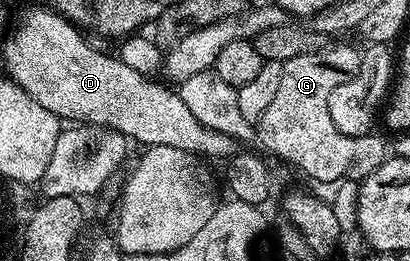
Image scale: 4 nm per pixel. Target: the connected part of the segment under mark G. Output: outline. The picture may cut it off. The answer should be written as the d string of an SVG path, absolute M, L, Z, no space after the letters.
M333 45L323 47L307 55L295 55L295 59L283 64L283 76L275 100L263 111L261 120L256 122L255 137L267 152L289 165L294 165L301 173L306 173L313 181L341 181L346 177L349 181L360 183L371 171L375 171L387 159L385 141L381 137L366 135L364 137L348 137L331 123L331 111L327 111L327 103L331 99L331 91L347 83L359 71L361 53L349 45Z

